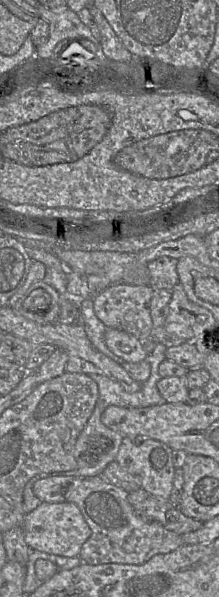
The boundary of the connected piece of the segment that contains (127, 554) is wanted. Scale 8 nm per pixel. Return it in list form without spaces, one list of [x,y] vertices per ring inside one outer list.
[[[101,476],[73,480],[68,485],[64,498],[79,508],[91,530],[90,537],[79,553],[81,563],[138,565],[155,555],[170,553],[183,545],[180,535],[138,513],[128,501],[128,492],[108,483]]]

